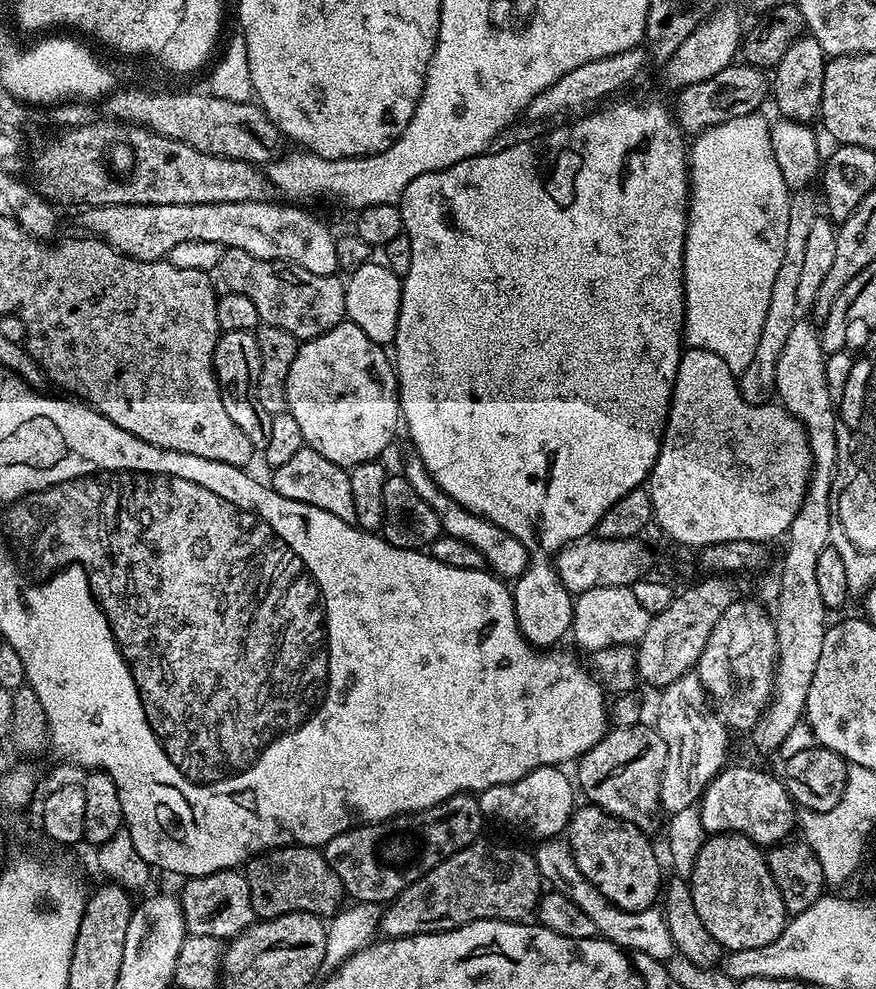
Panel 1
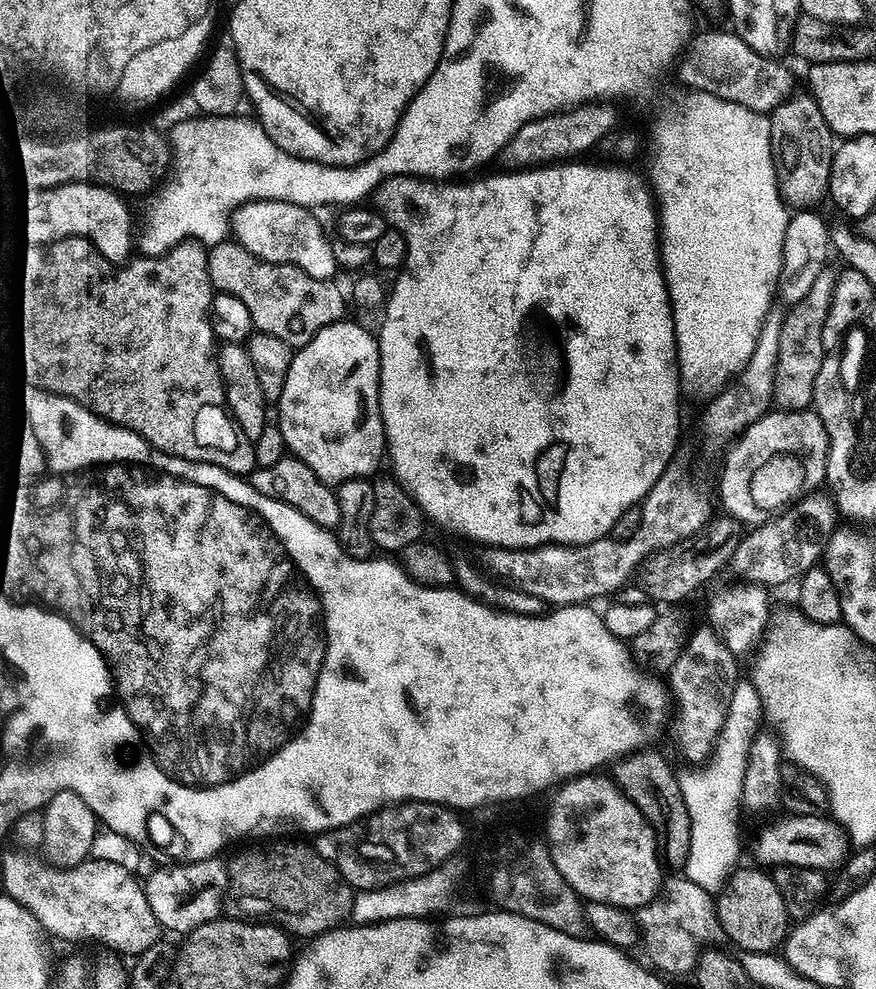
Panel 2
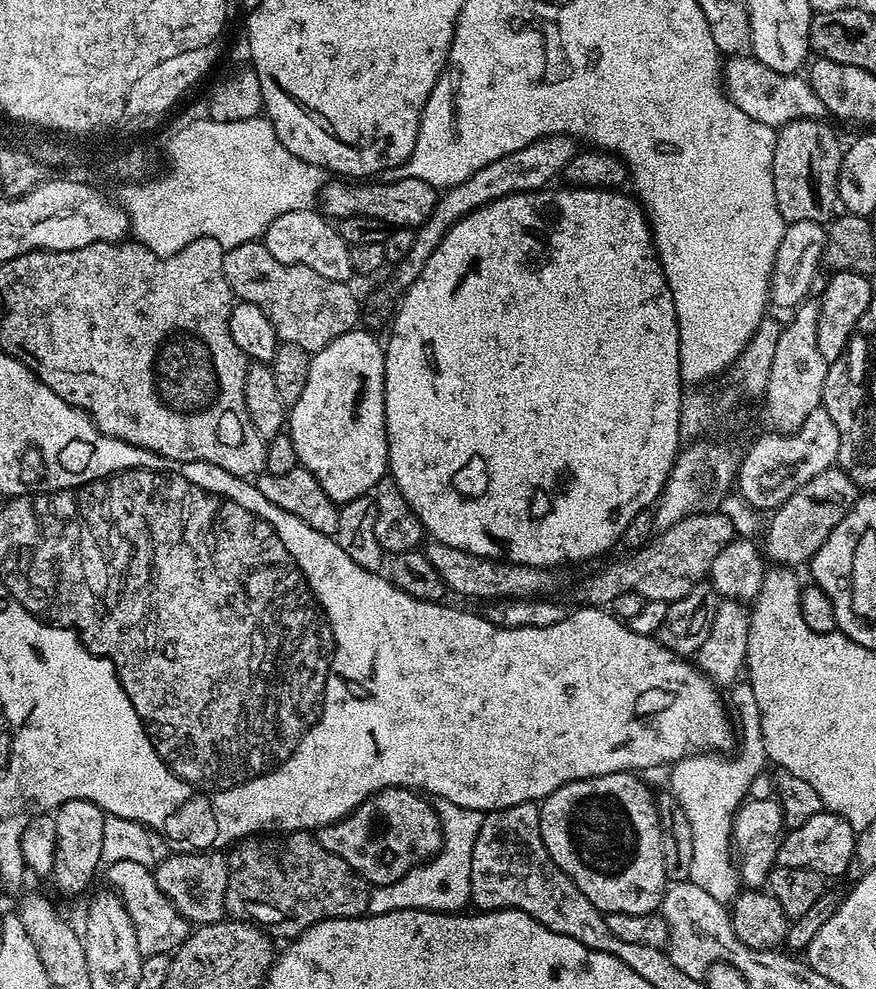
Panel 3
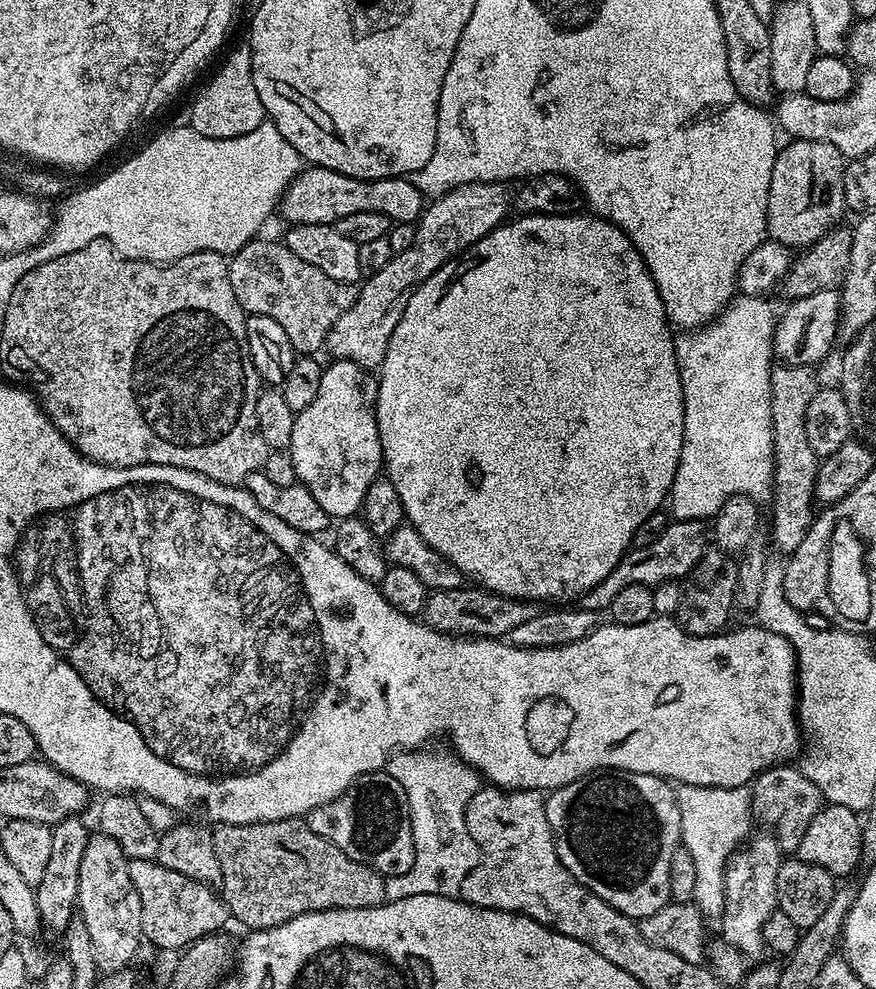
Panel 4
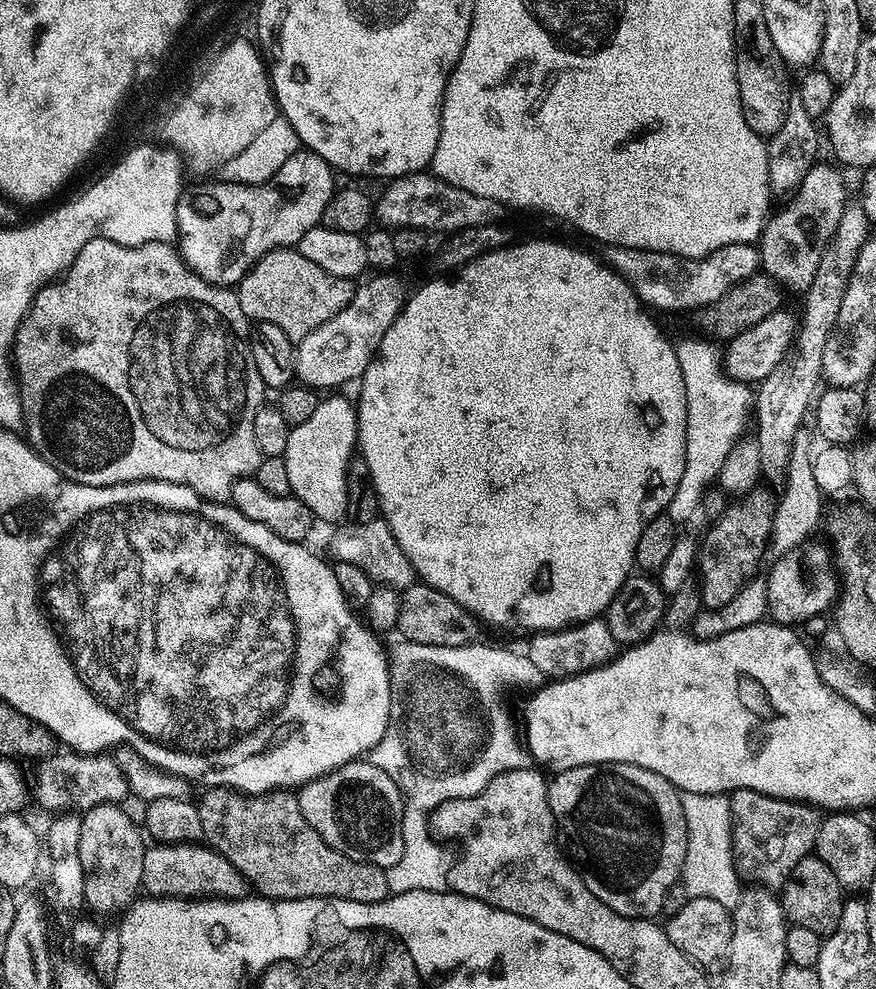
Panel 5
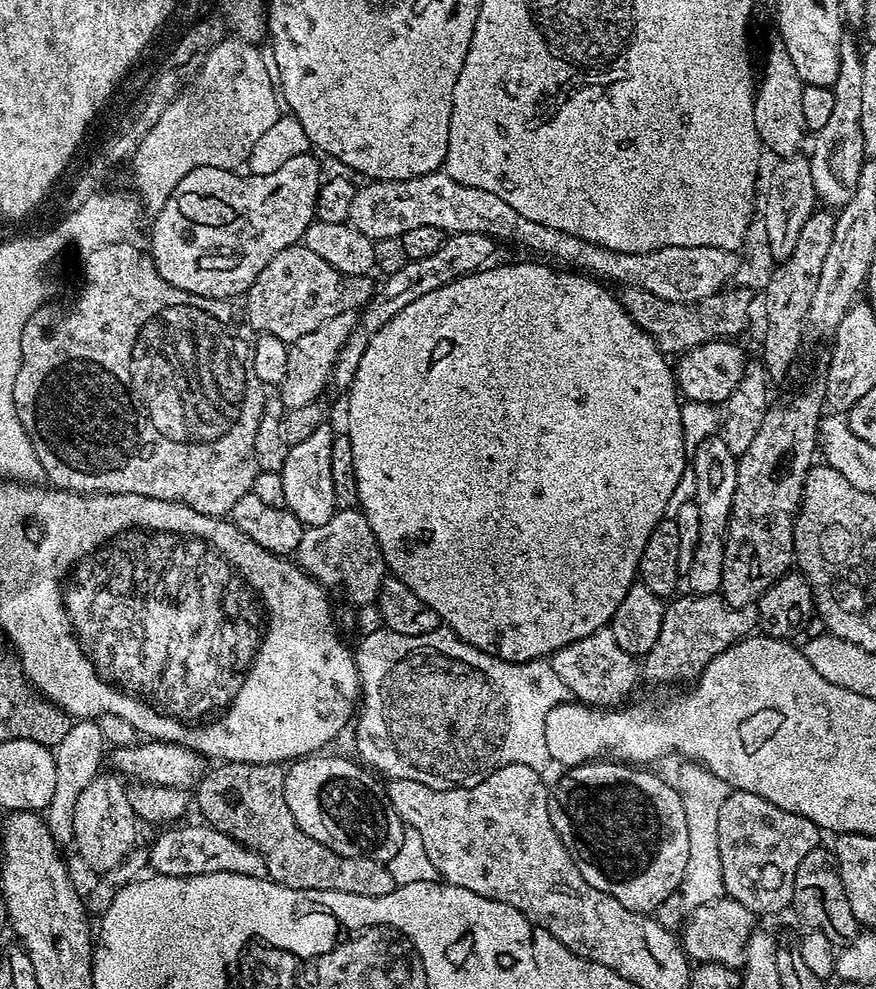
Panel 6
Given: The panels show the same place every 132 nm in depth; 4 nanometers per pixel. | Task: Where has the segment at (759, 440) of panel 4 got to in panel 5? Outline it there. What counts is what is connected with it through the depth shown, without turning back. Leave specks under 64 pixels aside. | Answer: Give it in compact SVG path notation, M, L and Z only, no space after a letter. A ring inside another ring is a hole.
M684 340L675 345L675 350L686 382L686 466L666 514L671 520L683 522L691 518L704 496L704 488L711 484L713 487L728 455L740 444L744 427L750 424L754 392L749 385L728 375L721 349L719 352L710 341Z

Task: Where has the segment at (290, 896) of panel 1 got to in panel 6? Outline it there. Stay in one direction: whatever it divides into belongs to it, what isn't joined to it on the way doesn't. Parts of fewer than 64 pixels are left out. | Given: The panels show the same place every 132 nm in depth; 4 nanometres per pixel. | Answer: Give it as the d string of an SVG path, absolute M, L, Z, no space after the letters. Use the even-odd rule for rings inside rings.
M220 762L215 765L213 770L205 771L200 777L194 788L194 804L200 807L203 823L209 824L214 830L222 830L226 835L233 836L238 842L242 842L250 850L254 850L266 862L266 870L268 871L267 879L273 880L275 884L281 884L287 888L294 890L334 890L342 894L358 894L366 898L382 898L382 894L390 894L398 885L394 882L394 878L390 875L387 863L374 858L350 858L338 854L334 850L330 850L326 846L322 846L322 842L318 842L314 838L310 838L310 834L306 834L302 830L302 826L298 826L298 822L294 822L294 814L290 814L290 806L286 806L286 798L284 797L284 773L285 769L279 764L247 764L246 762Z

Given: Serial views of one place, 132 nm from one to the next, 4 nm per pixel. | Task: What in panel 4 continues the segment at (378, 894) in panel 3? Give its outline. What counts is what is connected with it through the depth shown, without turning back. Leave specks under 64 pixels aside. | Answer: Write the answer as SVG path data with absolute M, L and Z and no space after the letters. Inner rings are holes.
M432 746L400 750L386 765L388 775L394 777L404 791L416 851L412 868L406 870L406 874L385 879L384 894L388 900L410 898L414 894L456 896L462 878L480 861L480 847L470 838L464 815L470 798L482 786L482 777L459 756L448 752L435 752ZM432 816L440 828L432 828Z

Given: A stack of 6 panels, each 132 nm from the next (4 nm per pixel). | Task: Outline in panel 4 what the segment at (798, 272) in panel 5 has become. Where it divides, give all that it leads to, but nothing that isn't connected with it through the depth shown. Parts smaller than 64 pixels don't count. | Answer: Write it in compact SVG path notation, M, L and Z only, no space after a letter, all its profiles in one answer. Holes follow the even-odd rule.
M792 140L781 147L776 154L774 170L770 174L768 191L767 235L784 244L790 250L803 250L818 242L830 229L841 223L840 215L845 215L844 166L846 158L831 142L821 140Z

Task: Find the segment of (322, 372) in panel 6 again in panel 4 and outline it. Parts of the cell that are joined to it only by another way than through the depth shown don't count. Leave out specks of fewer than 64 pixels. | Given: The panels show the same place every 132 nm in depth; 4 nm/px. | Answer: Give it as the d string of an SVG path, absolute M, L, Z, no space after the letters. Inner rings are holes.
M470 182L435 197L420 220L415 221L414 242L410 242L406 250L393 253L390 262L359 285L354 306L350 306L350 310L346 310L330 330L327 351L332 351L331 355L337 360L349 360L368 371L379 369L384 363L394 327L401 321L414 290L447 261L505 223L513 211L513 195L513 189L504 182Z

